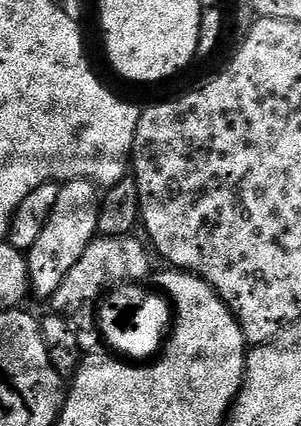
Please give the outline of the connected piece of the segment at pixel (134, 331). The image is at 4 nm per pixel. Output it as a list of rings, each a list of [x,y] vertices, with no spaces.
[[[125,281],[112,289],[98,309],[100,329],[113,348],[113,352],[134,361],[153,358],[163,346],[167,331],[172,323],[172,309],[169,302],[144,288],[143,284]]]

